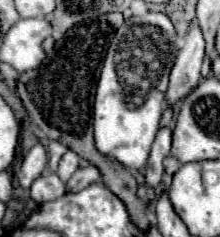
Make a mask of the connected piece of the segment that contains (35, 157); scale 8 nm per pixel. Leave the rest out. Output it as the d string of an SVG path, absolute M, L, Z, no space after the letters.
M35 144L29 150L29 154L25 156L23 166L21 166L19 174L17 174L17 180L19 180L21 188L27 188L29 190L29 186L33 184L33 180L37 180L43 174L45 164L47 164L47 150L45 150L45 146Z

